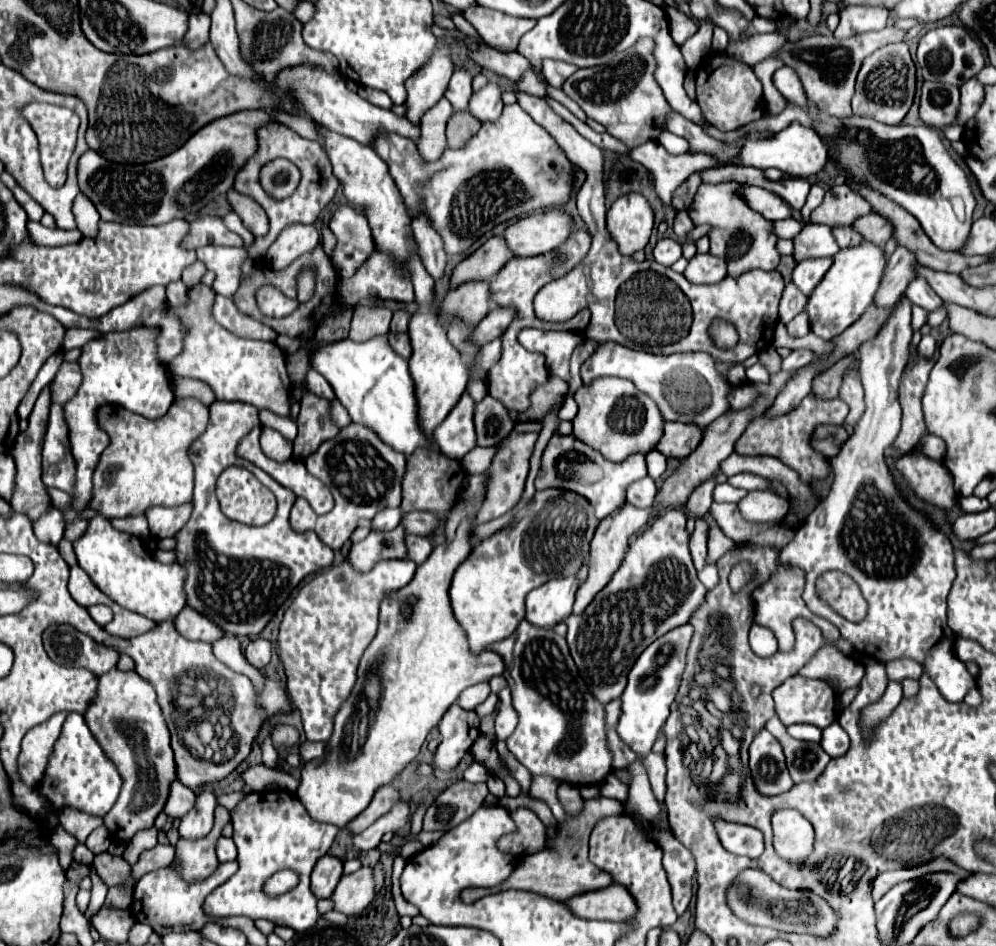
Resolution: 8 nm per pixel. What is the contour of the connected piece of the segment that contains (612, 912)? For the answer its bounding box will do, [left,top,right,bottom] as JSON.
[564,885,636,921]

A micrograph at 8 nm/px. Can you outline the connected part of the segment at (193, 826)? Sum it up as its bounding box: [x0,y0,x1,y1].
[180,787,216,839]

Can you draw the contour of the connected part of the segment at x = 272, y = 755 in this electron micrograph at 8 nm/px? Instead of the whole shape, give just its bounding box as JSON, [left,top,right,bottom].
[261,736,278,768]

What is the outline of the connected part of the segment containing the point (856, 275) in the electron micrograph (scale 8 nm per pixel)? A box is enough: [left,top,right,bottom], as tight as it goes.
[806,241,884,339]

